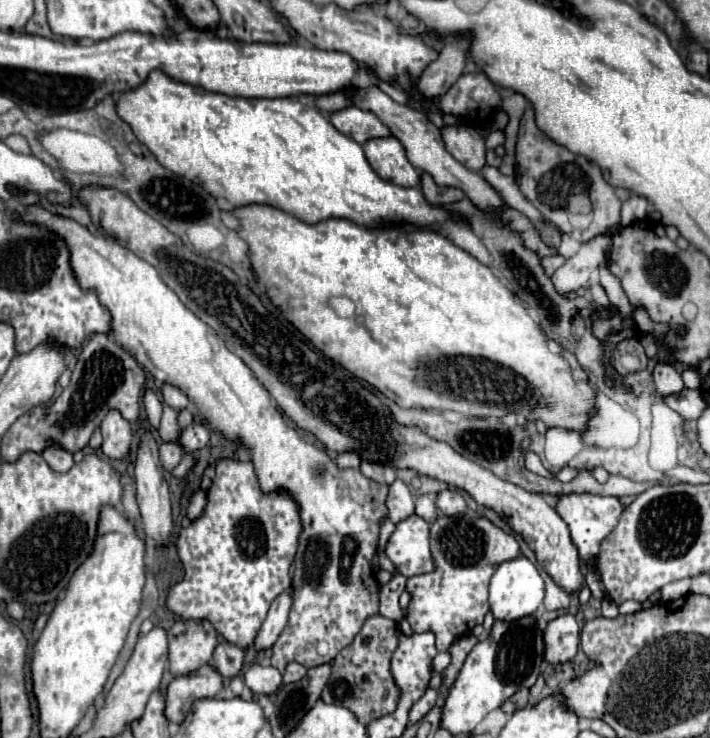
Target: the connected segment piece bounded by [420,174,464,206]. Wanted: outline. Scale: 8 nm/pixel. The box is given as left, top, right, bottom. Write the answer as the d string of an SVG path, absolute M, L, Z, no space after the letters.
M422 174L420 188L424 192L424 198L434 206L454 204L454 202L460 202L464 198L462 190L458 190L458 188L440 188L440 186L436 186L436 182L428 174Z

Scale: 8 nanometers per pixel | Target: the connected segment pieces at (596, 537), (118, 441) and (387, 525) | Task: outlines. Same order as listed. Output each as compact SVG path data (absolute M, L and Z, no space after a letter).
M568 494L568 496L560 496L558 504L556 504L558 514L562 516L562 520L568 524L570 528L570 536L572 542L576 544L580 558L586 564L594 564L596 556L600 552L600 544L602 540L608 536L608 532L612 532L612 528L616 526L616 520L620 520L622 512L624 512L624 504L620 498L616 496L598 496L598 494Z
M110 410L100 426L102 430L102 454L110 460L120 460L130 456L130 444L132 444L132 428L130 424L120 416L120 412Z
M384 520L382 528L380 528L380 544L378 544L378 552L384 552L386 544L388 544L388 536L392 536L392 532L396 530L396 524L392 520Z

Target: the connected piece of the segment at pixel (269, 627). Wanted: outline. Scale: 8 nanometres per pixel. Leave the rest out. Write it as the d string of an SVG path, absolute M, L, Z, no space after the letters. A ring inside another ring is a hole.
M292 588L286 590L282 596L278 596L274 600L274 604L270 606L270 612L268 612L268 618L264 620L256 640L254 640L254 650L256 652L262 652L262 650L268 650L274 646L274 642L278 640L280 632L284 630L286 622L288 622L288 612L290 612L290 604L292 604Z

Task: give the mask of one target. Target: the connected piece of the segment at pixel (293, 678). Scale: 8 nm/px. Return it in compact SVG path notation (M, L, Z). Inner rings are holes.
M292 662L292 664L286 666L282 676L284 676L284 684L294 684L294 682L300 682L306 676L306 668L296 664L296 662Z

